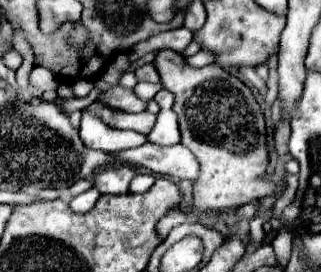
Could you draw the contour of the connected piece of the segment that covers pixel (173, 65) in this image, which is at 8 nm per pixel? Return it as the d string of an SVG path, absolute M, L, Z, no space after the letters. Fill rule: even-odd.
M158 50L154 66L162 86L176 96L174 112L178 114L182 144L192 150L200 164L200 174L192 184L192 212L172 208L156 224L158 236L166 238L178 224L198 222L202 212L214 214L236 210L242 204L280 192L282 184L264 176L268 168L266 122L250 88L218 64L194 68L174 50Z

